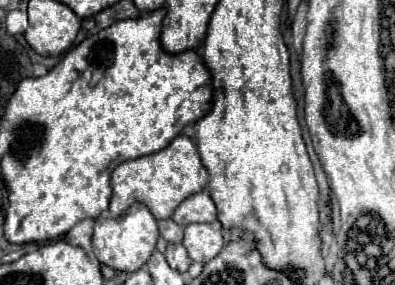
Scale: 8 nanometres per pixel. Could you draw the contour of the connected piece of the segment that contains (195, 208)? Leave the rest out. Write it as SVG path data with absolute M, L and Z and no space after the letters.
M199 192L189 196L179 204L179 208L173 214L173 220L181 226L193 224L193 222L215 222L217 220L217 208L207 192Z

